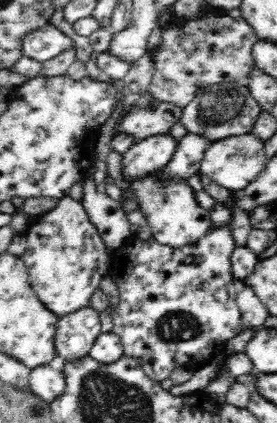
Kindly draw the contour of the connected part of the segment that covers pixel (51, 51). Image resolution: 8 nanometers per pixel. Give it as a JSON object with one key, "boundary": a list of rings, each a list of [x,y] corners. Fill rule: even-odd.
{"boundary":[[[52,25],[38,29],[38,31],[32,31],[24,37],[24,41],[25,56],[40,61],[40,63],[66,54],[75,47],[72,38]]]}

